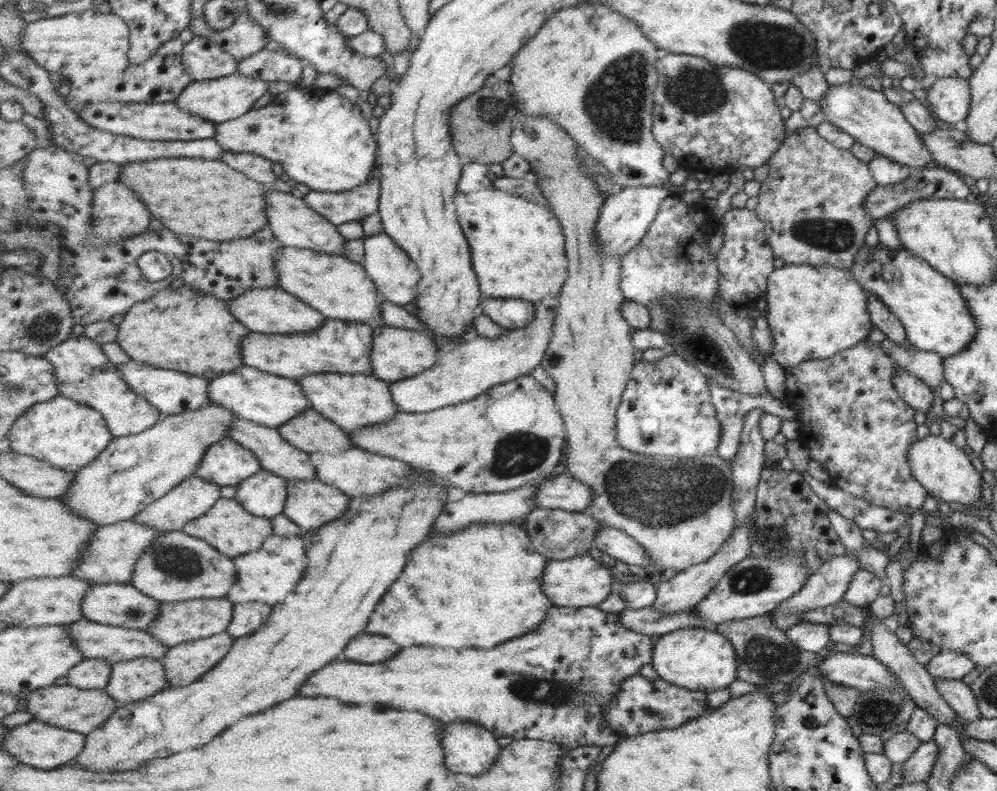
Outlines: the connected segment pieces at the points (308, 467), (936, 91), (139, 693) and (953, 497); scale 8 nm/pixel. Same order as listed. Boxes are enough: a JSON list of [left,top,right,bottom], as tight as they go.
[[229,418,317,481],[926,77,969,126],[105,658,169,705],[907,434,981,506]]

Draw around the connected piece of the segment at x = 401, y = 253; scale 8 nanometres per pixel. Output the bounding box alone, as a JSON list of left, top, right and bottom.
[363,232,422,306]

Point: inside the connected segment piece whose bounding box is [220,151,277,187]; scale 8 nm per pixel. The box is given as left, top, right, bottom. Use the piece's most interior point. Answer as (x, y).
(259, 168)

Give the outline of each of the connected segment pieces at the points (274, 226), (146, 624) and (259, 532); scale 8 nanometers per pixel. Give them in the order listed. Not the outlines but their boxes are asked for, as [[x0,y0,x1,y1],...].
[[265,188,347,257],[84,583,161,631],[184,497,274,560]]

